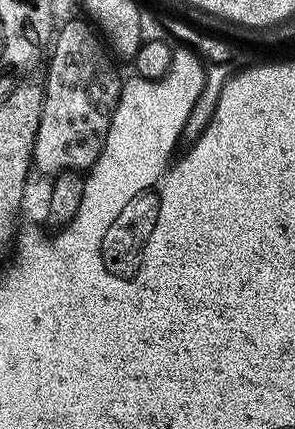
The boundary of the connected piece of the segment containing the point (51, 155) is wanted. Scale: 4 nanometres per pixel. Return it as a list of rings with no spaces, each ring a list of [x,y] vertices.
[[[87,20],[68,21],[57,28],[50,45],[48,57],[48,74],[42,77],[44,102],[42,103],[42,123],[38,123],[38,139],[34,139],[32,163],[35,172],[45,173],[48,179],[66,171],[84,173],[91,169],[93,163],[102,155],[106,135],[122,88],[122,76],[116,70],[113,54],[106,48],[99,32]]]

